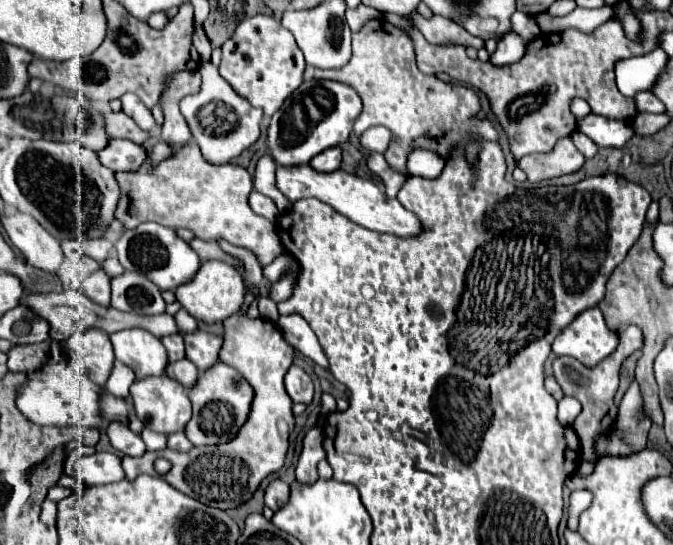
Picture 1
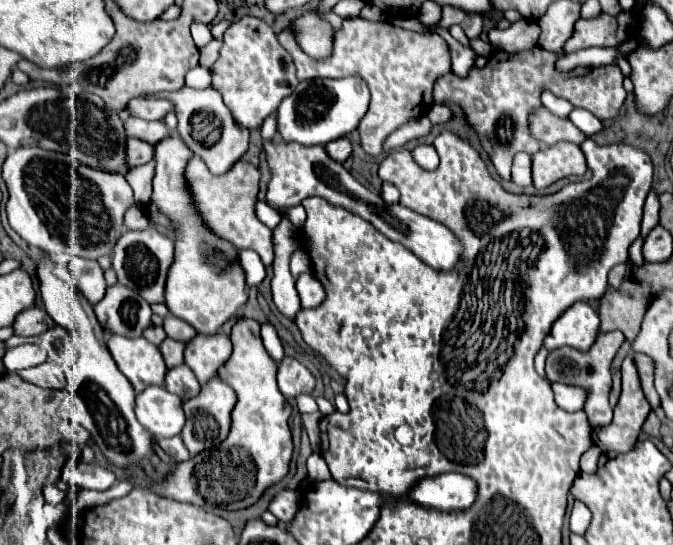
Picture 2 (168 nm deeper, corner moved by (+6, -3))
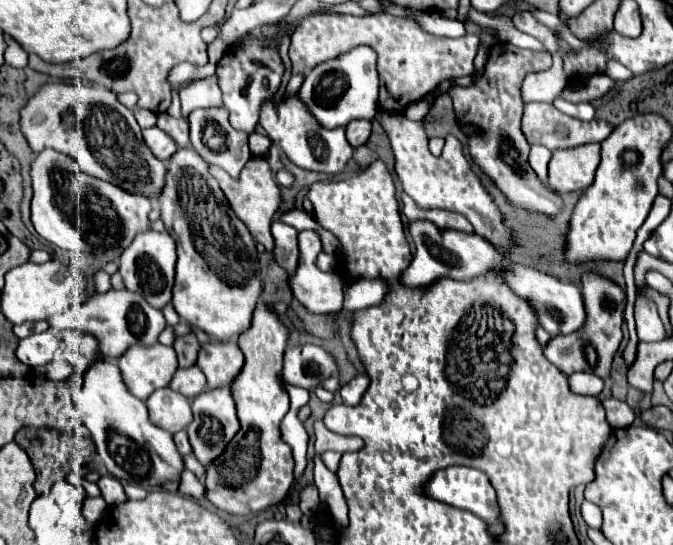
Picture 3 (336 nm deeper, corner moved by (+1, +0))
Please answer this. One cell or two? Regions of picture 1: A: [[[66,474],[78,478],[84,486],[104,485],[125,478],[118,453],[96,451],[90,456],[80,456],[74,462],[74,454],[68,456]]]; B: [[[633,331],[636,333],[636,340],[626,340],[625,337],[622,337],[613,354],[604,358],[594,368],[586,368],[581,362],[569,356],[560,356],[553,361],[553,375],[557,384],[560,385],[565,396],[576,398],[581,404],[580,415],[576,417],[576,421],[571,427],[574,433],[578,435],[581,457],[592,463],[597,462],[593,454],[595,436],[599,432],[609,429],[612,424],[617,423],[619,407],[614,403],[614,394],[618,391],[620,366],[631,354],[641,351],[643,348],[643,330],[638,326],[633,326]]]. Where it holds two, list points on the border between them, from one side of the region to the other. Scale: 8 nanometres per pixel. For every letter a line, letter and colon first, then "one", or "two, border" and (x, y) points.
A: one
B: one

